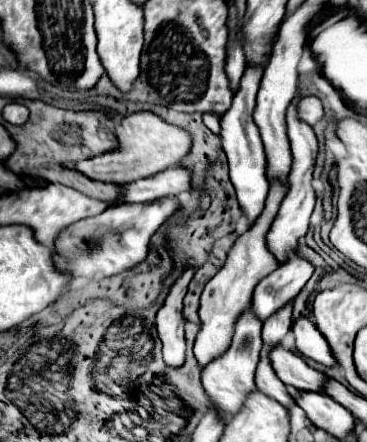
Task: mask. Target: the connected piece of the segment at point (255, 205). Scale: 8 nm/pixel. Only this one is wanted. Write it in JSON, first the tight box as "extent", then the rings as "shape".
{"extent":[220,70,270,226],"shape":[[[260,70],[260,74],[244,74],[242,76],[240,90],[234,96],[234,102],[232,102],[230,110],[224,114],[224,120],[220,122],[220,126],[222,126],[222,132],[220,132],[222,148],[228,156],[230,180],[236,188],[236,198],[238,198],[242,214],[248,220],[248,226],[252,226],[256,222],[256,218],[262,214],[264,202],[266,202],[266,196],[268,196],[268,188],[270,188],[268,180],[264,178],[264,146],[260,142],[260,134],[258,134],[254,118],[252,118],[260,78],[262,78],[262,70]]]}

